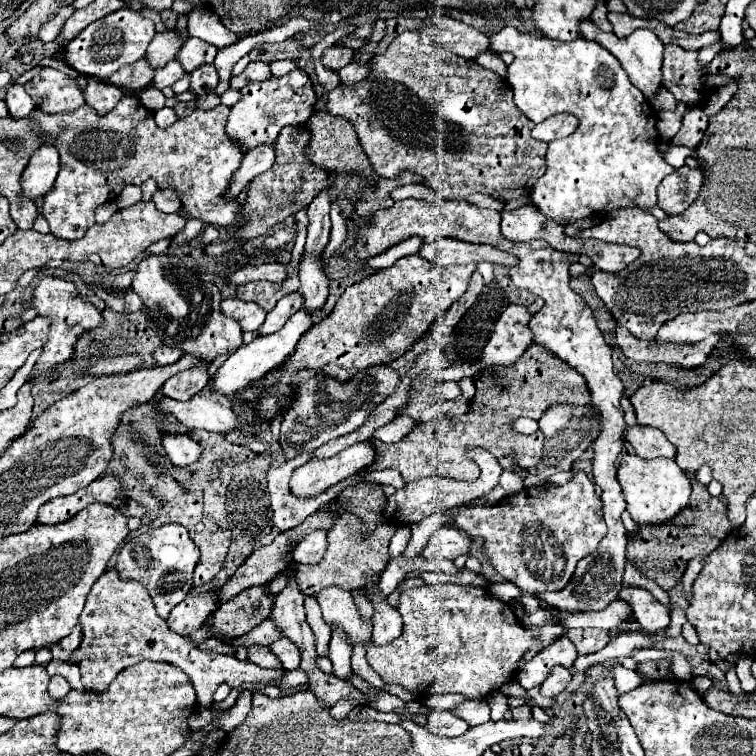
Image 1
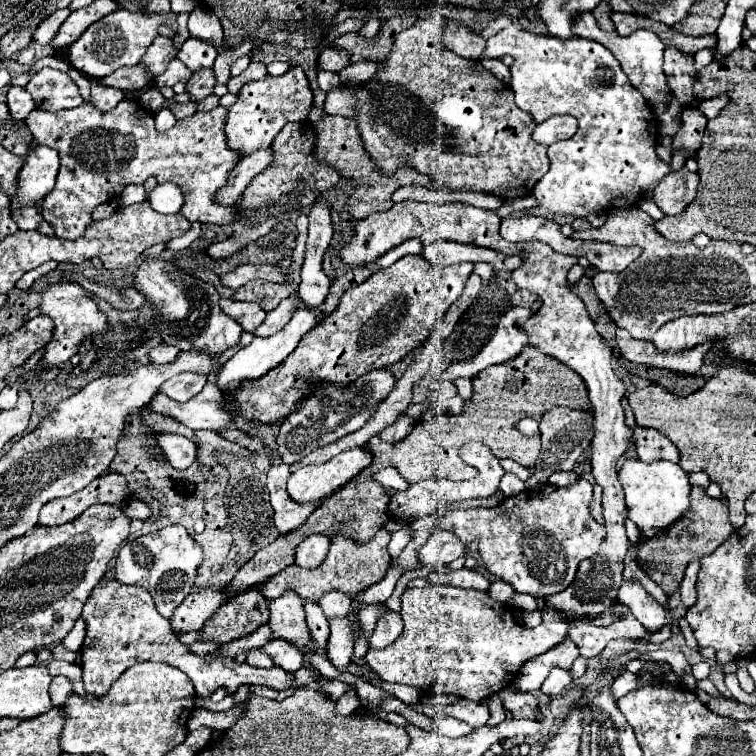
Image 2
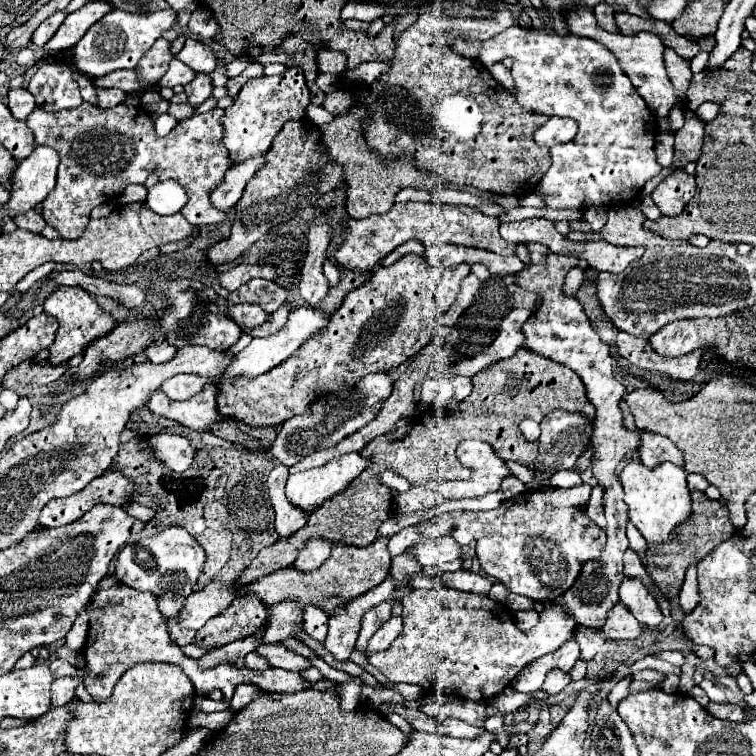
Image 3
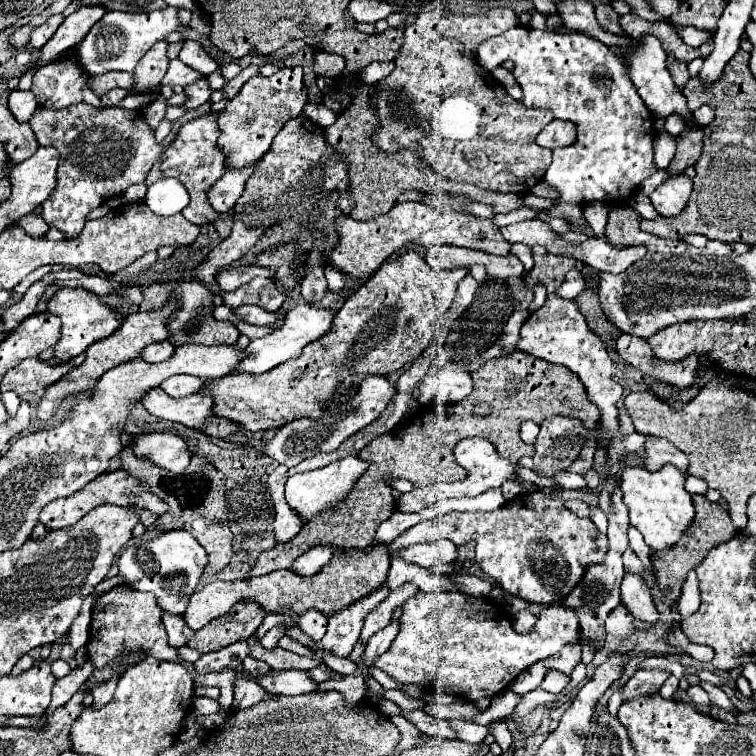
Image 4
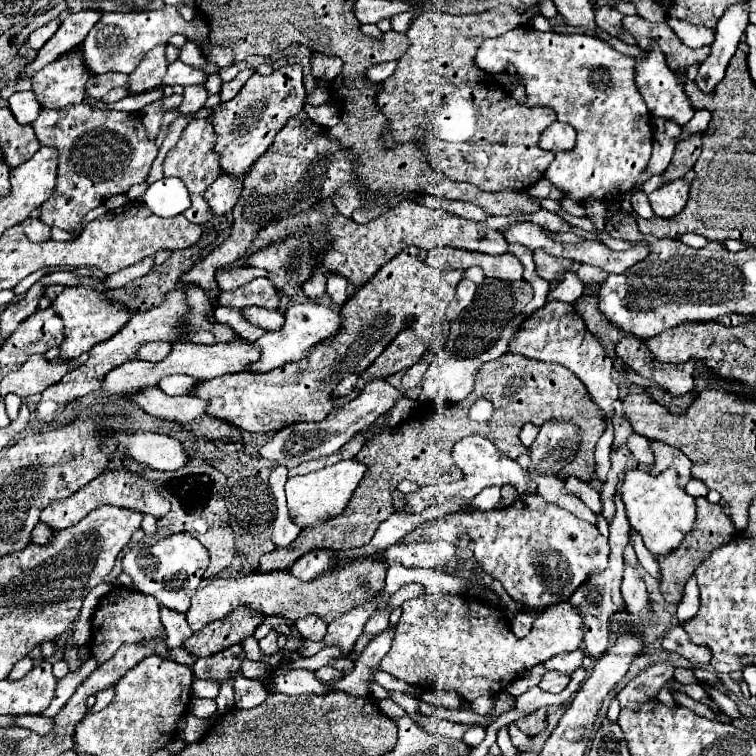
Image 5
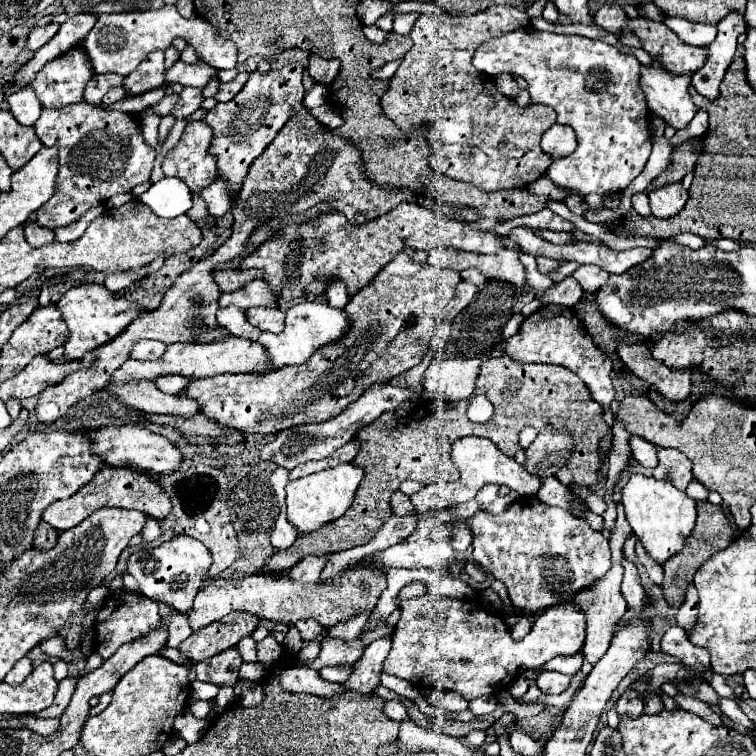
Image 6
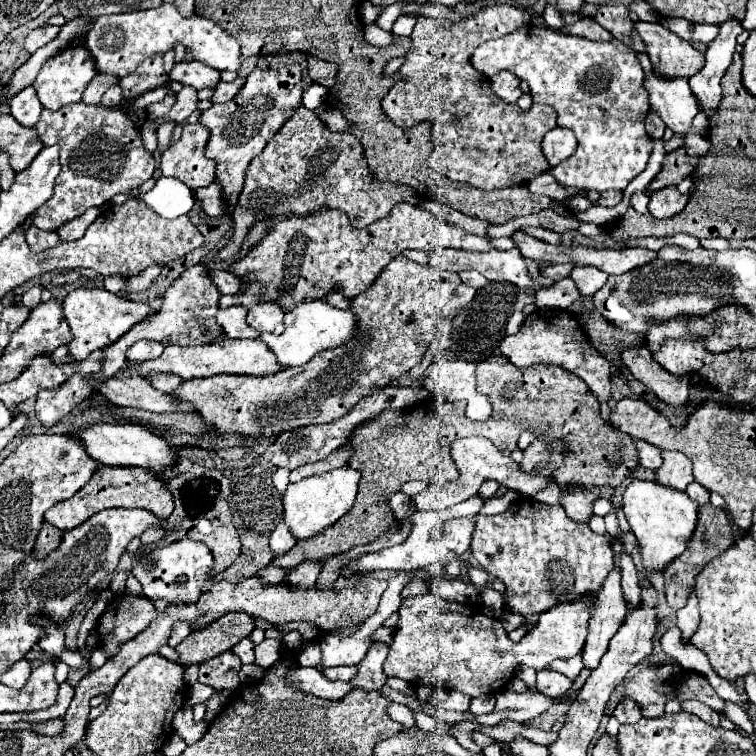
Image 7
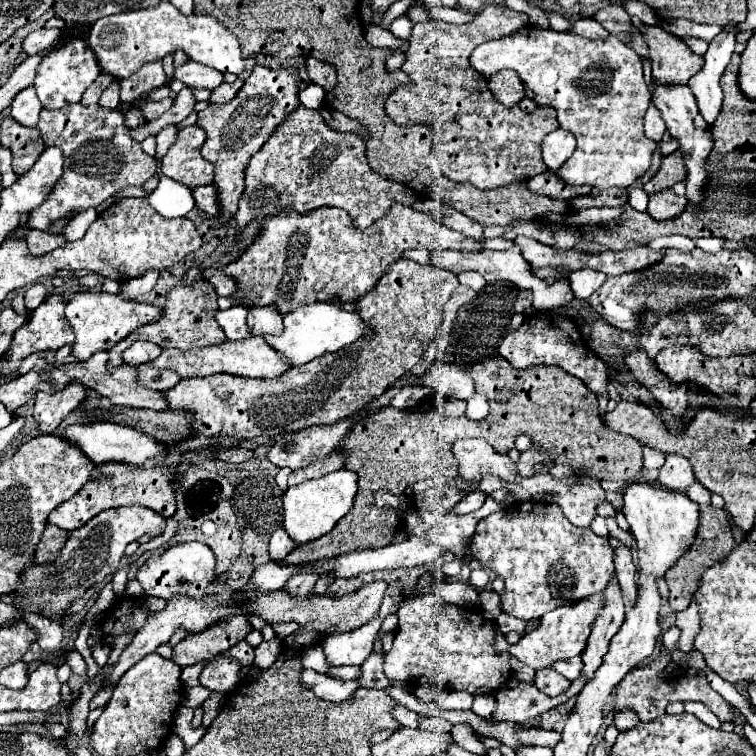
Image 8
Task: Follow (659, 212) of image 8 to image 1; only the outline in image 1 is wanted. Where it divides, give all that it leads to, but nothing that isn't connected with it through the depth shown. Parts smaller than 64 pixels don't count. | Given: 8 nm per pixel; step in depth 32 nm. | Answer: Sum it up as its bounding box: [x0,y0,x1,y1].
[658,166,704,214]

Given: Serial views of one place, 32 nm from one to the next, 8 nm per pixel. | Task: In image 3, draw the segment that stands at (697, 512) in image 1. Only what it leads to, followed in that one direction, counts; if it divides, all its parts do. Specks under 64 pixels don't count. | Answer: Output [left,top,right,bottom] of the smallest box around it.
[640,490,734,598]

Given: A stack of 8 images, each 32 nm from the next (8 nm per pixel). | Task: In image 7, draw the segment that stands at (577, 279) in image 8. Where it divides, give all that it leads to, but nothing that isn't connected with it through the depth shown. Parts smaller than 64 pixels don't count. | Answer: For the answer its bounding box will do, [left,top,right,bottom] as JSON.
[570,266,600,297]

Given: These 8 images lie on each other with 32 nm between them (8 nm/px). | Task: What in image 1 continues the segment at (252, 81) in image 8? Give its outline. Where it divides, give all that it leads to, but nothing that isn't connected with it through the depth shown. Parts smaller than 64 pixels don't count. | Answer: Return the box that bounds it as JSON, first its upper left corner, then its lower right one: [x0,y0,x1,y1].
[226,68,316,150]

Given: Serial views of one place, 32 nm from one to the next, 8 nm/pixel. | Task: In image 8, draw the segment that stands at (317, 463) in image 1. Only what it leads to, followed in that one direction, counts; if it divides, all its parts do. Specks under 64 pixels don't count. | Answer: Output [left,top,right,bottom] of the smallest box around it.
[284,468,358,544]

